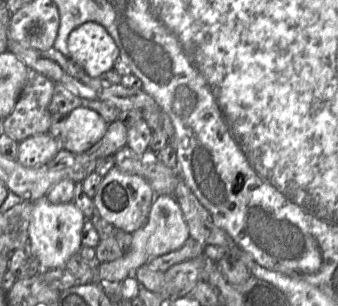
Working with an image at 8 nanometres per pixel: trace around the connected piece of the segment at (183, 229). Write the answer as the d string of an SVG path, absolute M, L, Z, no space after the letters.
M173 195L156 196L150 208L145 224L132 233L132 243L122 257L112 262L90 263L96 270L99 279L111 282L122 282L128 276L135 276L136 270L149 263L153 258L180 249L190 237L189 228L182 210Z

